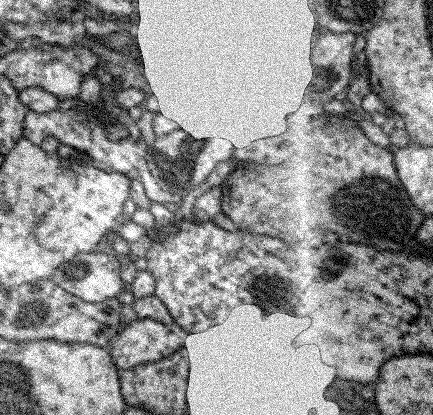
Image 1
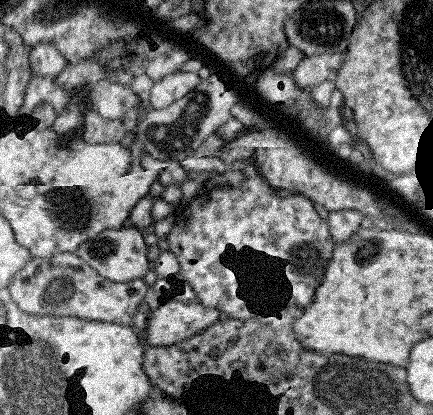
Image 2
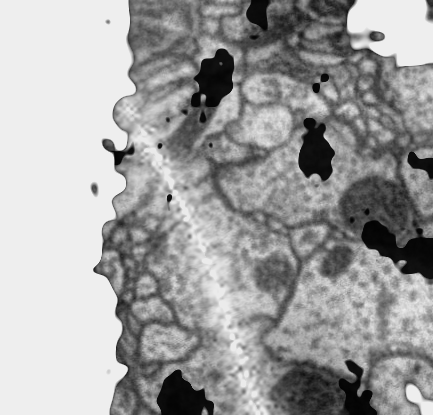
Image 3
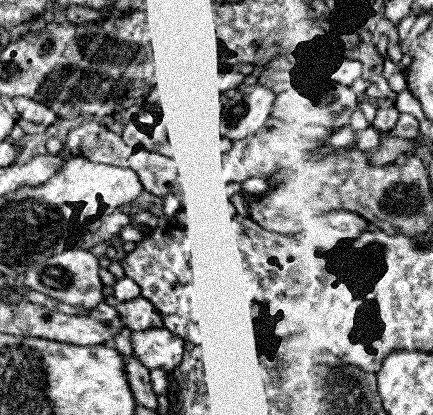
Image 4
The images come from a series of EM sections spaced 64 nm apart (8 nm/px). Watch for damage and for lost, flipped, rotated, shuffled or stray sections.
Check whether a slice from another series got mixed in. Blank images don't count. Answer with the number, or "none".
none

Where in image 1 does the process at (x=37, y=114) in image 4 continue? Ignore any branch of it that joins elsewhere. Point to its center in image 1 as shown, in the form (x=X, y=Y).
(x=37, y=100)

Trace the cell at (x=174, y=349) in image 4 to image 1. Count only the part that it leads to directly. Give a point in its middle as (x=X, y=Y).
(x=144, y=342)

